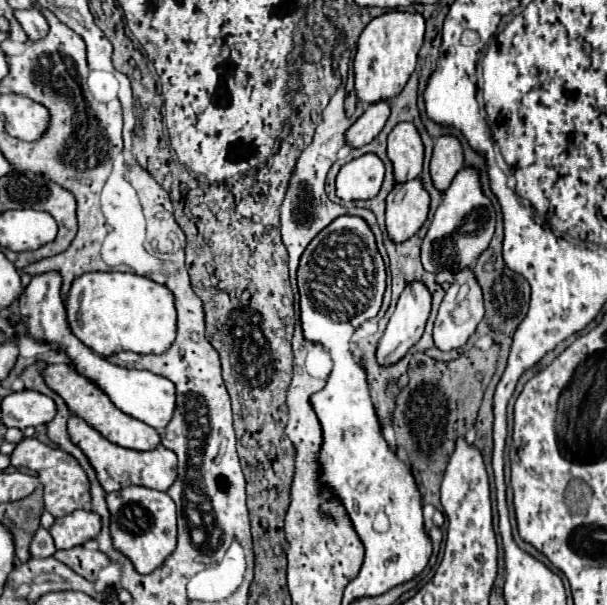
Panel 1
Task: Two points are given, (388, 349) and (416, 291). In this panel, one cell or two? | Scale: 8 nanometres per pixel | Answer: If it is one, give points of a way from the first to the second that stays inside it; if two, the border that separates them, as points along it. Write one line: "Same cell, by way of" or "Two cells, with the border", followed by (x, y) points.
Same cell, by way of (420, 304)

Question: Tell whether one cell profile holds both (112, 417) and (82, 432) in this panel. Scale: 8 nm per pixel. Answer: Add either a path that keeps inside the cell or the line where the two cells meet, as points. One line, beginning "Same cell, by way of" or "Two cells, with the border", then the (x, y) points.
Two cells, with the border (72, 414), (76, 414), (80, 419), (85, 420), (89, 426), (99, 431), (101, 436), (110, 440), (113, 444), (135, 450)

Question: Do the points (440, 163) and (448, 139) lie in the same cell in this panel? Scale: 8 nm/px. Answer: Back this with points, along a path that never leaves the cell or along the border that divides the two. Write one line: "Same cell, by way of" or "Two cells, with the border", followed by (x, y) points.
Same cell, by way of (441, 151)

